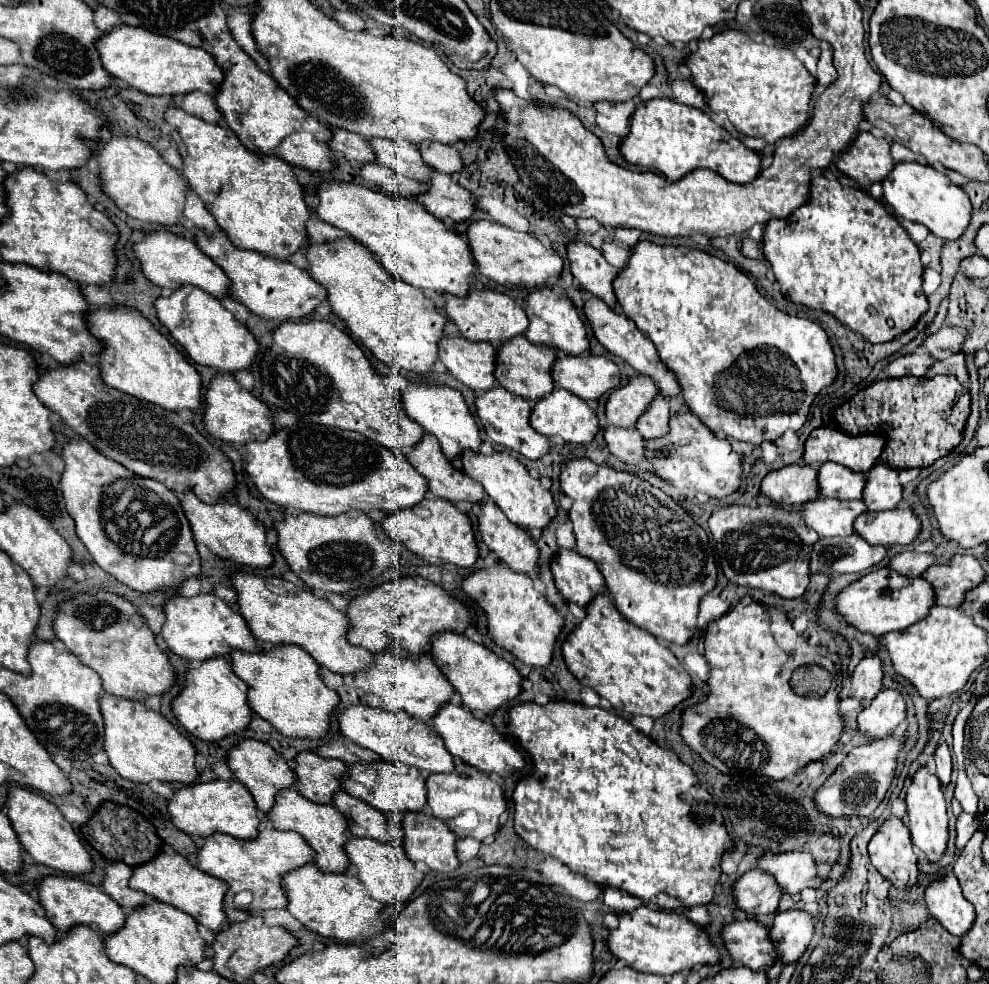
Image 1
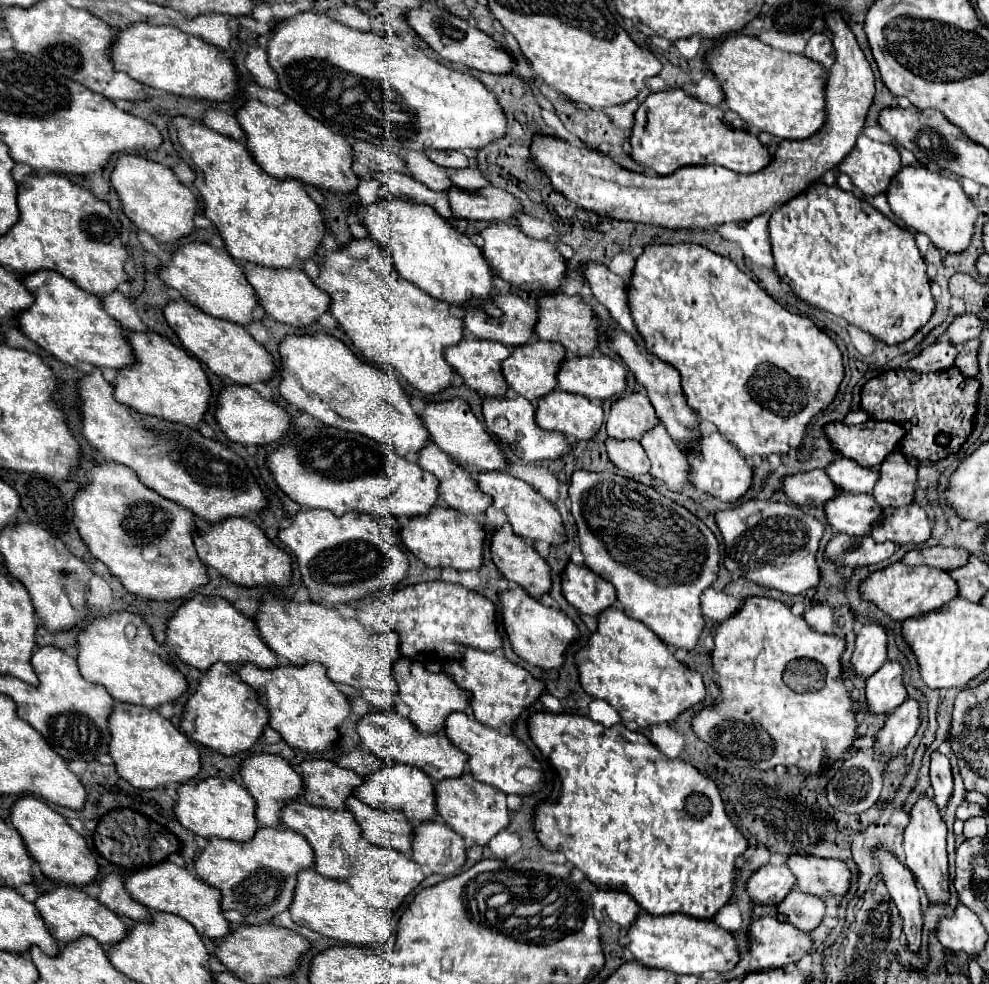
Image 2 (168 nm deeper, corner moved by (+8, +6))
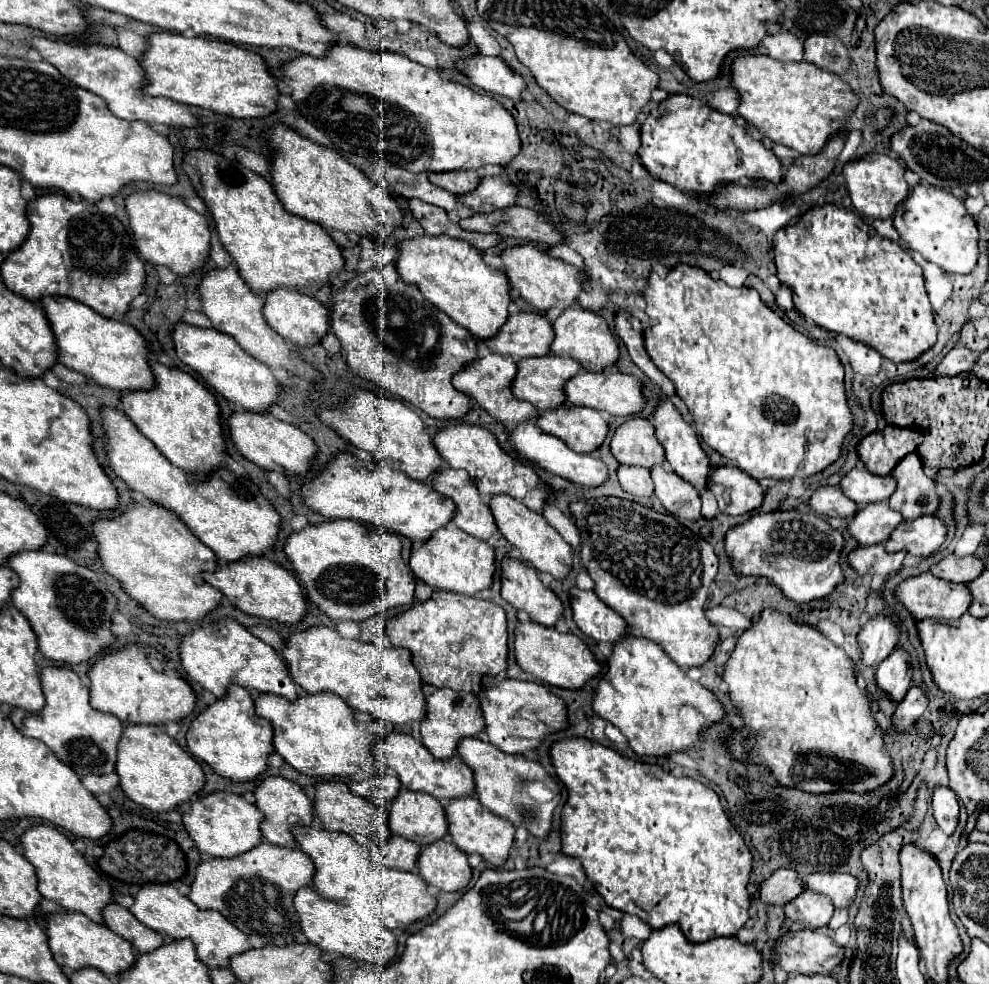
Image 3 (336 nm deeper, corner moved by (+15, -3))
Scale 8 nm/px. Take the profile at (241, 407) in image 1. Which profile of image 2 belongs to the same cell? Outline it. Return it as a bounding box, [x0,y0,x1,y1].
[216,385,290,445]

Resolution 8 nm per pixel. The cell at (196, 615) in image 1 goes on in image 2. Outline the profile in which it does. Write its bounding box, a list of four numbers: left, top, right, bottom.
[166,595,278,671]

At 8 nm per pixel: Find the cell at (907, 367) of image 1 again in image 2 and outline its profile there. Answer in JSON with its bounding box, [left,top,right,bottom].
[910,337,960,373]

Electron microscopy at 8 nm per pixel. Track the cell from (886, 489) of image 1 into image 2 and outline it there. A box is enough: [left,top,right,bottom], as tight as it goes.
[872,451,916,507]

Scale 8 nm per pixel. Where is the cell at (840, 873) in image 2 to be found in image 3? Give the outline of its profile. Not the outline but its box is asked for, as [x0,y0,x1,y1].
[805,872,857,908]

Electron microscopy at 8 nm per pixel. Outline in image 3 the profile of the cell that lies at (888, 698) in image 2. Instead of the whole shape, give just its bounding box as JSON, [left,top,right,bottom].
[877,648,911,702]

